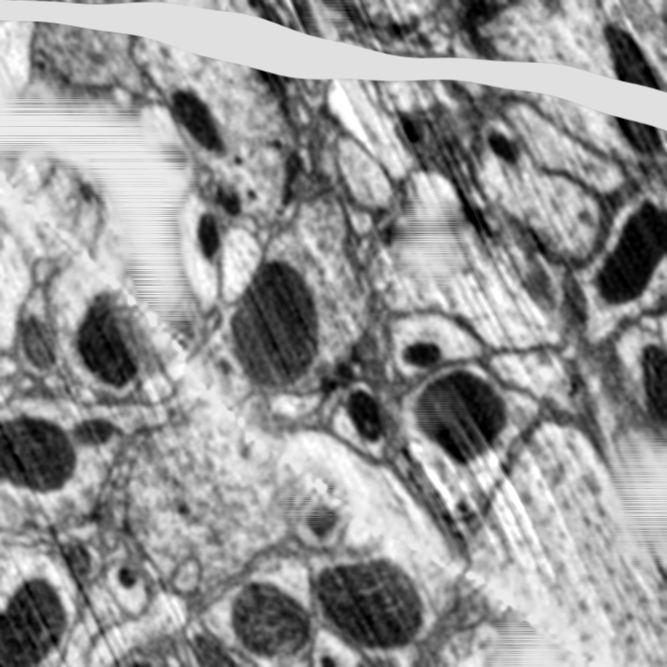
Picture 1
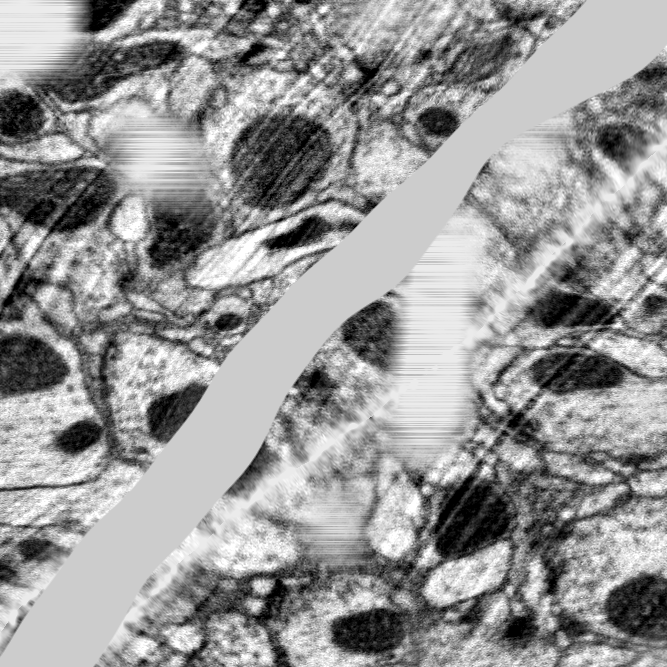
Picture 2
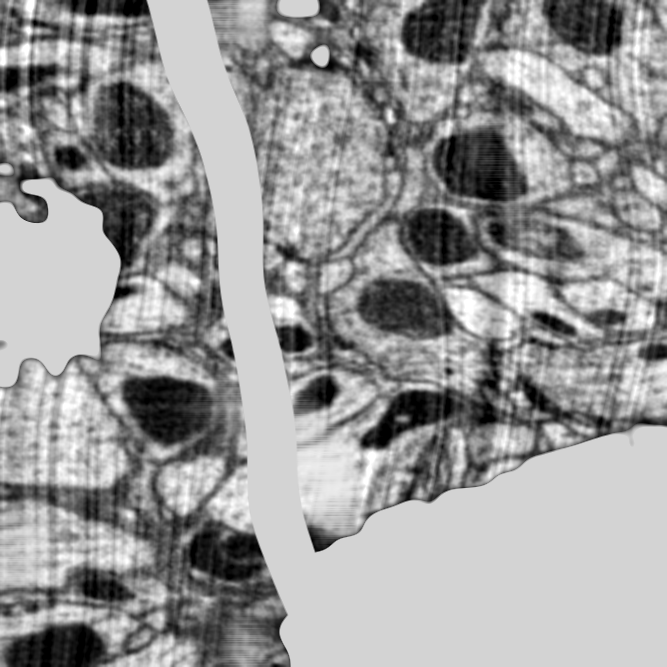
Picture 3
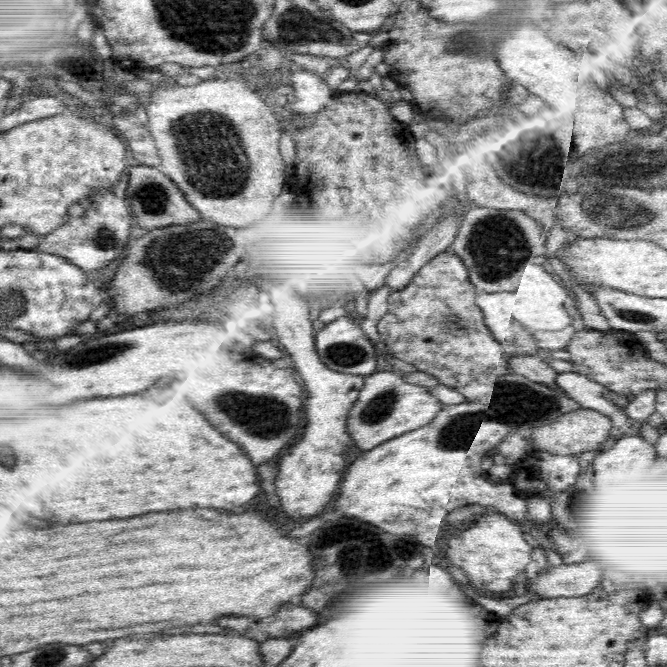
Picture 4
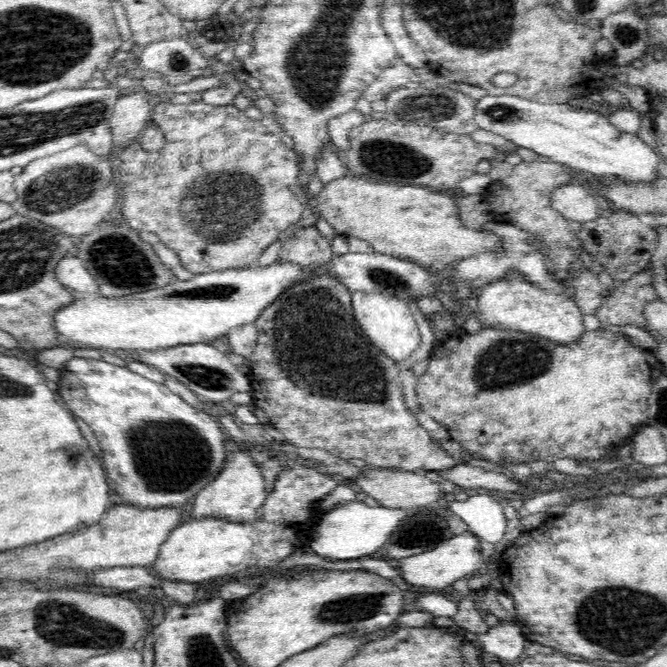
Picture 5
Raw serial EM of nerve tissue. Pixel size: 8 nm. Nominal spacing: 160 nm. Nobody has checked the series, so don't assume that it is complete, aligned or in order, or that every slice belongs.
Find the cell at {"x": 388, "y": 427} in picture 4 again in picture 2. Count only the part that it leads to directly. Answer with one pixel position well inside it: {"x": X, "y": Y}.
{"x": 303, "y": 484}

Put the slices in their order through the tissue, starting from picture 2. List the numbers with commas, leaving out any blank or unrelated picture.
2, 5, 1, 3, 4

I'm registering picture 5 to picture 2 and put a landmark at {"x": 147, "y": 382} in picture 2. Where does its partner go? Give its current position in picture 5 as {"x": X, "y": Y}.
{"x": 128, "y": 418}

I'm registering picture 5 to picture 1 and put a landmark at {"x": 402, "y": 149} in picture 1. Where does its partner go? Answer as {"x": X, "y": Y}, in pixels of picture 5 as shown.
{"x": 426, "y": 526}

